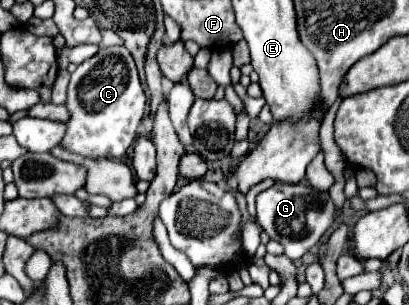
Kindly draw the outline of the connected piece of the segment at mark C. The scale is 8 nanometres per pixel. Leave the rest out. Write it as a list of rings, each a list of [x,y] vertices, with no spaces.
[[[102,48],[72,72],[66,100],[70,118],[66,122],[66,134],[60,146],[92,160],[122,158],[138,134],[144,106],[146,96],[128,48]]]

